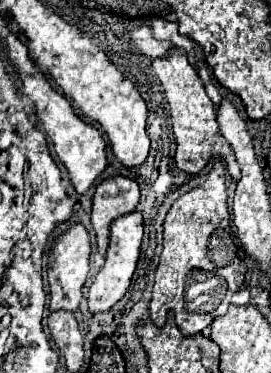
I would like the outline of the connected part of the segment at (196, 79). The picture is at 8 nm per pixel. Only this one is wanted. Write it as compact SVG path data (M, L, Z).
M174 48L174 52L170 54L170 60L154 60L152 70L160 78L160 84L164 86L166 98L170 104L170 116L172 116L174 138L176 138L176 166L186 174L198 174L208 164L208 160L222 158L226 163L228 173L238 182L241 177L240 166L233 159L234 153L230 144L218 132L214 104L208 98L200 76L190 66L186 52L182 48Z

